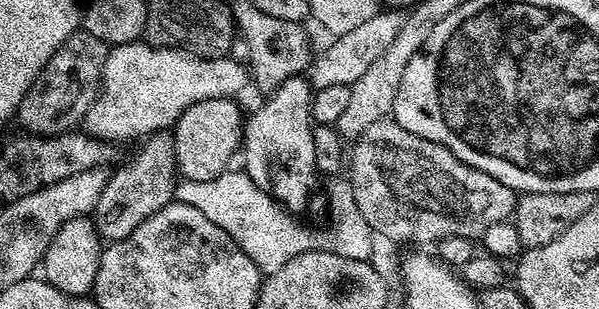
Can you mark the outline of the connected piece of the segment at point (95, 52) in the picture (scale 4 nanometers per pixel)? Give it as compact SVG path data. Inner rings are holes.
M82 29L74 31L57 53L45 61L45 69L41 69L33 85L29 85L17 112L17 123L23 126L22 130L50 137L78 128L100 93L108 50L109 44L93 37L93 33Z

